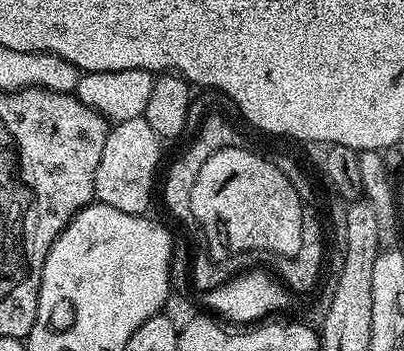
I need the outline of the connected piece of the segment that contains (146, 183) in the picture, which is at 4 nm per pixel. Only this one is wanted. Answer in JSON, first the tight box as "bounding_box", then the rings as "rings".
{"bounding_box":[95,116,163,215],"rings":[[[145,116],[127,121],[119,121],[111,128],[104,143],[104,155],[100,155],[100,167],[96,167],[95,198],[108,207],[116,207],[125,213],[139,215],[147,212],[150,205],[150,192],[155,192],[154,172],[162,157],[163,142],[148,127]]]}

